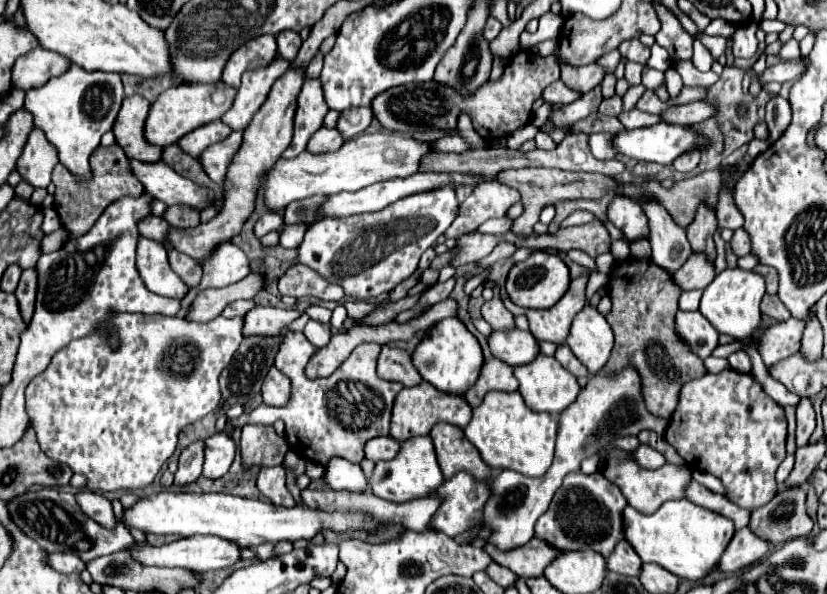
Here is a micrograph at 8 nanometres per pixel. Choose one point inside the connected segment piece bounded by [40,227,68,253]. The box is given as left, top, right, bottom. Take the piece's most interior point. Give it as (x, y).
(51, 242)

